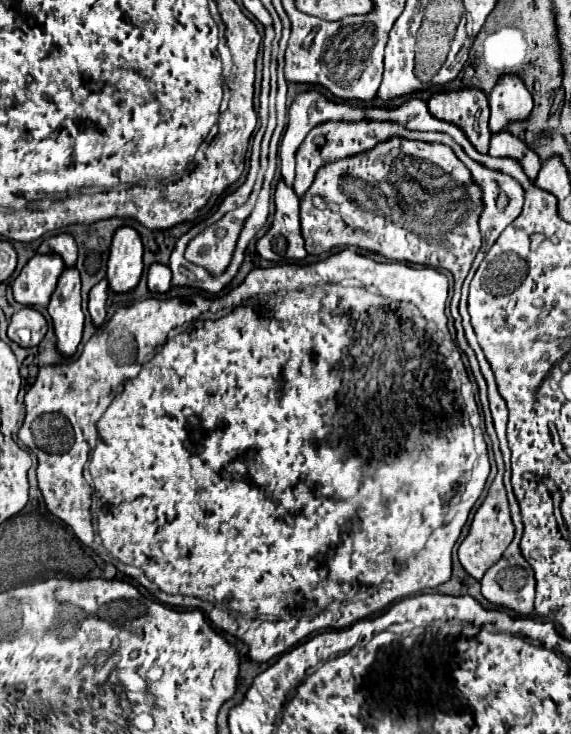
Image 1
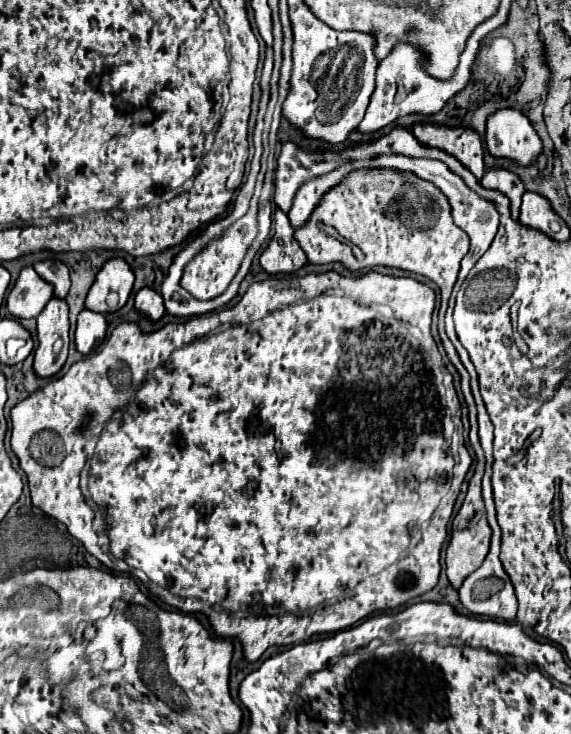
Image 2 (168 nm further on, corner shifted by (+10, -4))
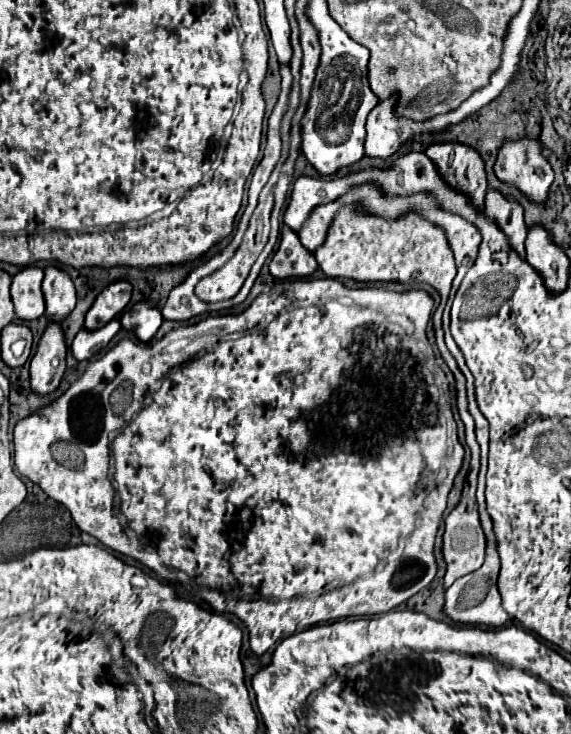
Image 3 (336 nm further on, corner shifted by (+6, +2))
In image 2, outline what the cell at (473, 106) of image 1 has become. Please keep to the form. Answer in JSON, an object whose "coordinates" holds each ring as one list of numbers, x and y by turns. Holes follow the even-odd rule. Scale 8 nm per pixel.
{"coordinates":[[417,122,413,126,413,134,419,136,423,144,443,148,445,152,459,158,477,176,477,180,481,180,485,164,483,164,483,144,479,132,463,126]]}

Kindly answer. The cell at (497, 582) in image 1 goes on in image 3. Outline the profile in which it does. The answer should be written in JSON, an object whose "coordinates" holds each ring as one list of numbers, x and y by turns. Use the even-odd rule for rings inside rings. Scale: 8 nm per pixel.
{"coordinates":[[487,538,485,562,479,570,459,578,445,590,445,606,443,612,457,624,483,624,483,626,503,626,509,620,509,614,501,606,501,594,497,590,499,576,499,554,495,550,495,538]]}

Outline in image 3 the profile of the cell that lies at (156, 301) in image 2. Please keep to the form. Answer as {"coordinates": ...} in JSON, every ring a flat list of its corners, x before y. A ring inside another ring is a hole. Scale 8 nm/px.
{"coordinates":[[139,302,139,304,131,306,119,322,121,322,123,330,133,332,141,342,151,342,155,332,159,330,163,318,161,318,161,312,157,308,153,308,151,304]]}

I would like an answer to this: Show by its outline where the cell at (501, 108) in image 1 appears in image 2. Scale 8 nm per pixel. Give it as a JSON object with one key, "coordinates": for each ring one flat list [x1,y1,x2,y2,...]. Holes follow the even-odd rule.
{"coordinates":[[501,108,487,118,485,146,491,156,513,158,521,166,533,164,541,152,541,140,521,110]]}

